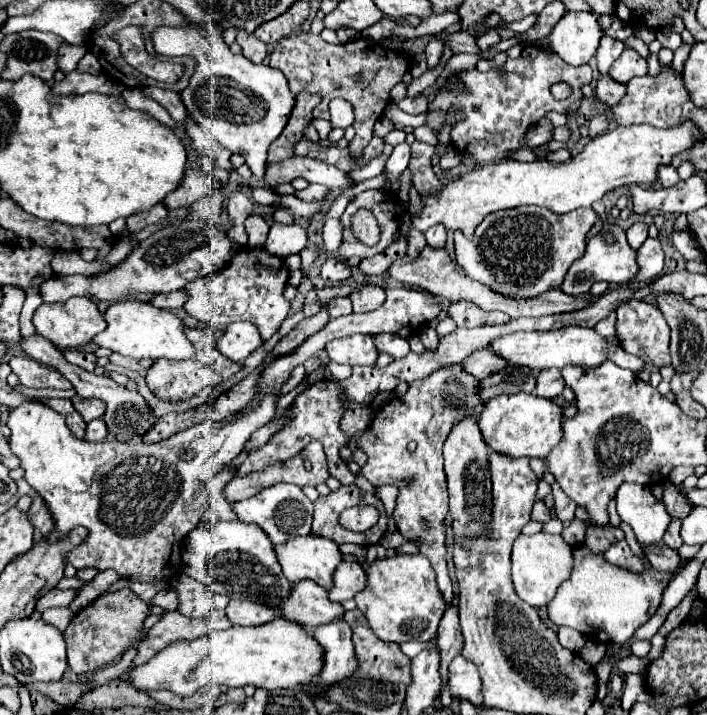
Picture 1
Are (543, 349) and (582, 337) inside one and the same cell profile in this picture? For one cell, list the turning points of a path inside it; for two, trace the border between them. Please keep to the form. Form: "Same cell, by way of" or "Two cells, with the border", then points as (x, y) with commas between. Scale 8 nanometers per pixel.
Same cell, by way of (544, 349), (565, 339)

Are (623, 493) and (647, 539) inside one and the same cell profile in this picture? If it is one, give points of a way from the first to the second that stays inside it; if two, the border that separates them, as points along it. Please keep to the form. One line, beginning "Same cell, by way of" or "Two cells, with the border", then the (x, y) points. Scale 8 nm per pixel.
Same cell, by way of (634, 516)

